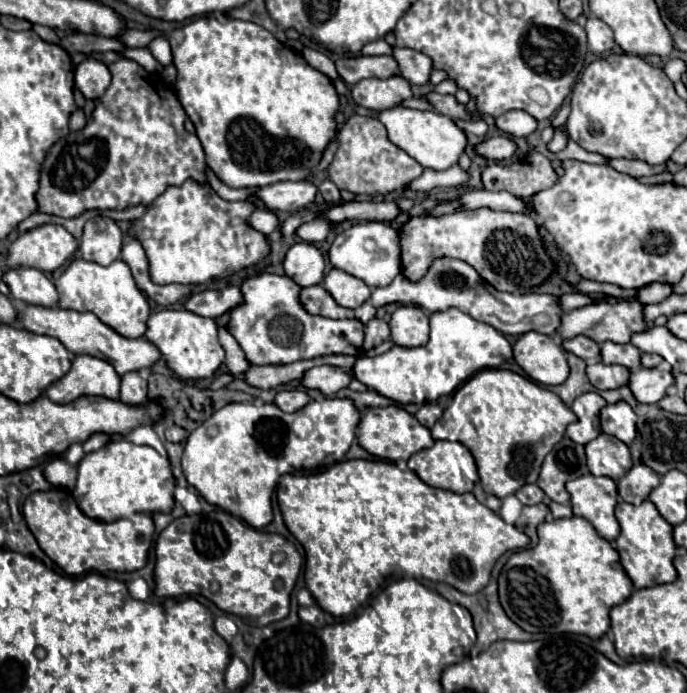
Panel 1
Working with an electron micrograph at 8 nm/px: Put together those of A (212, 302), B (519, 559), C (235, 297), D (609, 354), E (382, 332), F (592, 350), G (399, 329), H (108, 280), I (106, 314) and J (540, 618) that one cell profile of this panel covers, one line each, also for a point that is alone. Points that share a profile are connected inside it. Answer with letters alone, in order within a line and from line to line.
A C
B J
D
E
F
G
H I

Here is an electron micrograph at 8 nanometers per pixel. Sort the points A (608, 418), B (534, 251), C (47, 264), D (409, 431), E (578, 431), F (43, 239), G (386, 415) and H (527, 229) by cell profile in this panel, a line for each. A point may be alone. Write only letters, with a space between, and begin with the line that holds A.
A
B H
C F
D G
E

